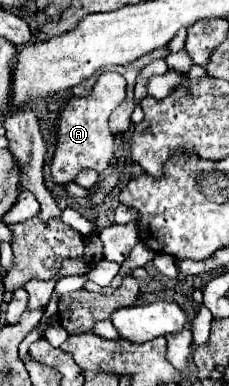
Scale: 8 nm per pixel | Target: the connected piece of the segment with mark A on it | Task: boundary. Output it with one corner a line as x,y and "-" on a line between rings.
118,72
102,74
94,84
90,96
70,98
58,118
56,132
58,142
54,150
54,160
50,162
50,180
54,184
68,184
76,178
80,170
92,168
96,172
104,172
114,158
114,136
108,130
110,112
124,100
126,80

